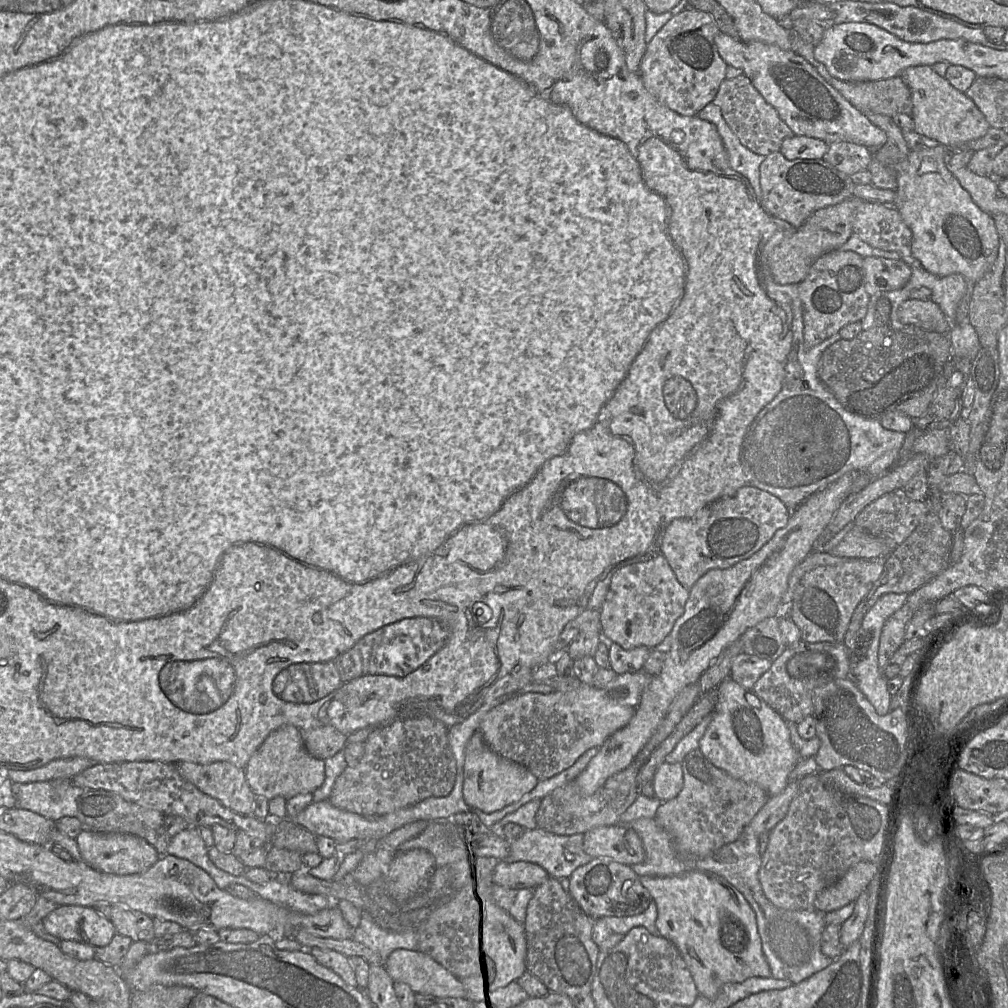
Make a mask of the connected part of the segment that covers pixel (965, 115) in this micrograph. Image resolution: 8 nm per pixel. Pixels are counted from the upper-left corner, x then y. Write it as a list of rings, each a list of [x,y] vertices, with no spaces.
[[[932,66],[906,68],[900,76],[911,92],[914,131],[947,146],[951,150],[966,148],[969,141],[984,136],[991,127],[983,113],[965,93],[953,87]]]

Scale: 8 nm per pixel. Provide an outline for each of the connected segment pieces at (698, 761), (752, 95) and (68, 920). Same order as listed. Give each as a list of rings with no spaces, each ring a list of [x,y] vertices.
[[[700,748],[682,760],[684,784],[673,799],[661,803],[655,821],[672,837],[684,857],[707,857],[722,846],[736,841],[770,796],[760,786],[736,779],[713,765]]]
[[[744,74],[724,79],[712,103],[721,109],[725,122],[739,141],[756,154],[767,156],[772,152],[780,152],[782,142],[795,135]]]
[[[60,905],[42,922],[45,931],[58,939],[76,941],[94,948],[107,946],[117,934],[112,922],[94,907]]]

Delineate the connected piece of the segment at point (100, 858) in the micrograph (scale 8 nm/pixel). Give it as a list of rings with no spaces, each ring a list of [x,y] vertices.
[[[84,829],[76,837],[76,842],[85,863],[113,875],[141,873],[153,866],[161,856],[144,838],[126,833],[97,833]]]

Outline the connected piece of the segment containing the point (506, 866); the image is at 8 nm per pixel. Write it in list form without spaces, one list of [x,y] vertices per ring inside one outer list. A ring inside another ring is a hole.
[[[500,861],[494,870],[493,881],[509,888],[535,889],[550,877],[539,864],[529,861]]]

